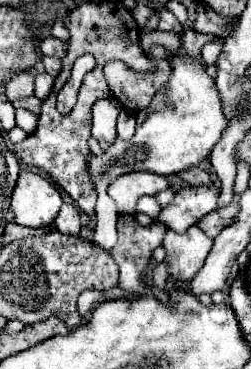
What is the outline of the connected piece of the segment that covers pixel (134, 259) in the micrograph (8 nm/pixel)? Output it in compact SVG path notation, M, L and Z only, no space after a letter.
M121 215L117 231L119 241L109 253L119 265L119 287L131 295L141 295L151 253L163 243L167 227L161 221L153 221L149 227L133 227L133 215Z

